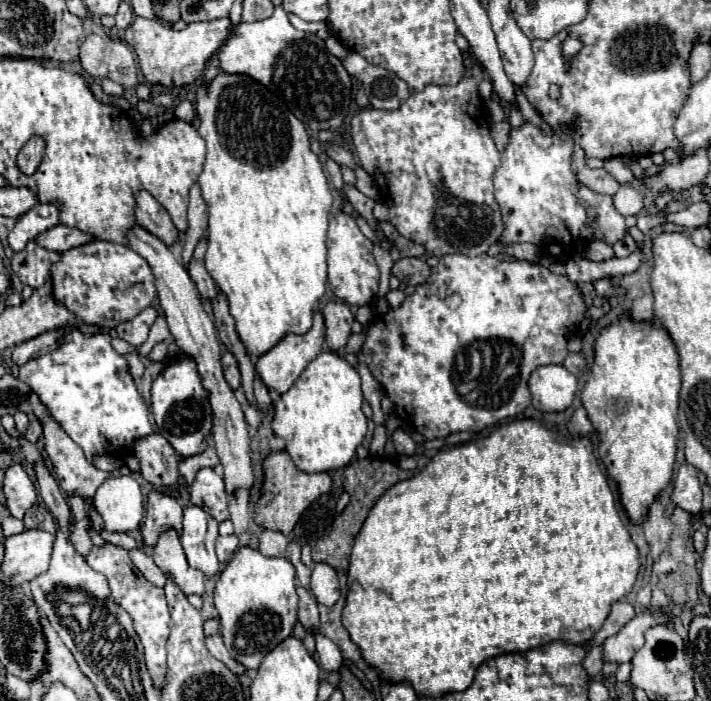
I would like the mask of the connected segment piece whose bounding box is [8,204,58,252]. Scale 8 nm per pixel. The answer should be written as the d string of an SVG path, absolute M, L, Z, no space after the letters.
M36 204L32 210L16 218L14 228L8 234L8 244L14 252L26 248L26 244L36 238L36 234L58 224L58 210L52 204Z

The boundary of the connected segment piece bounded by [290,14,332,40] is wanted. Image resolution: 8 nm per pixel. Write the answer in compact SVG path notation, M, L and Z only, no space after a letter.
M290 14L290 22L292 22L298 30L308 32L308 34L314 34L314 36L318 36L318 38L322 38L322 40L326 40L326 38L332 34L332 30L328 28L326 22L304 22L304 20L296 18L294 14Z

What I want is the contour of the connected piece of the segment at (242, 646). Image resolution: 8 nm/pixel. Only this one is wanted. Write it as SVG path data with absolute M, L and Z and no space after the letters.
M244 546L218 576L214 604L220 616L220 634L228 652L248 672L256 672L264 656L290 636L298 622L294 566L286 558L266 558L258 550Z

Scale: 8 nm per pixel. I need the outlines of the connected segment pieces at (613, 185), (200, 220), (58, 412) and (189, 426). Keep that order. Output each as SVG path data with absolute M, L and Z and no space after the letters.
M576 146L576 150L574 150L574 162L572 162L572 166L576 166L576 174L578 174L578 180L584 184L584 186L588 186L588 188L592 188L592 190L596 190L596 192L600 192L600 194L614 194L614 190L618 188L618 182L614 180L614 176L612 174L608 174L604 168L598 168L598 170L592 170L592 168L588 168L584 162L582 162L582 150Z
M196 182L190 188L190 204L188 204L188 232L186 232L186 244L182 248L182 266L188 266L192 252L198 244L198 240L204 236L206 232L206 222L208 222L208 206L202 198L202 188Z
M66 324L60 330L62 330L62 338L58 340L60 342L58 348L40 358L28 360L24 366L20 366L18 380L22 380L24 384L28 384L32 388L32 392L46 406L48 414L84 450L90 464L94 464L94 458L102 456L102 454L120 458L124 454L134 452L134 444L142 438L150 436L154 430L152 430L152 424L148 418L148 406L146 406L144 398L140 396L140 392L136 390L134 378L130 376L124 356L112 348L108 334L86 336L74 324Z
M182 354L168 360L166 368L152 384L152 414L156 418L158 432L172 444L172 448L182 458L206 450L206 438L212 432L214 416L210 406L210 392L202 384L202 376L194 358Z

